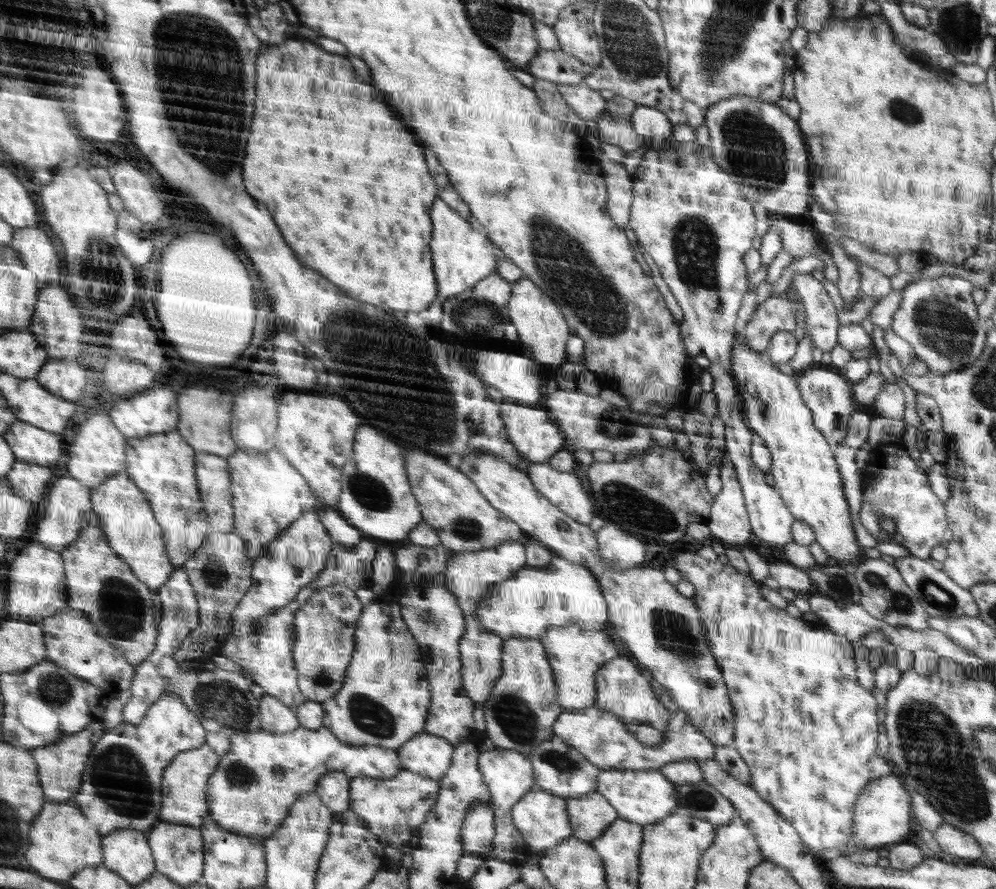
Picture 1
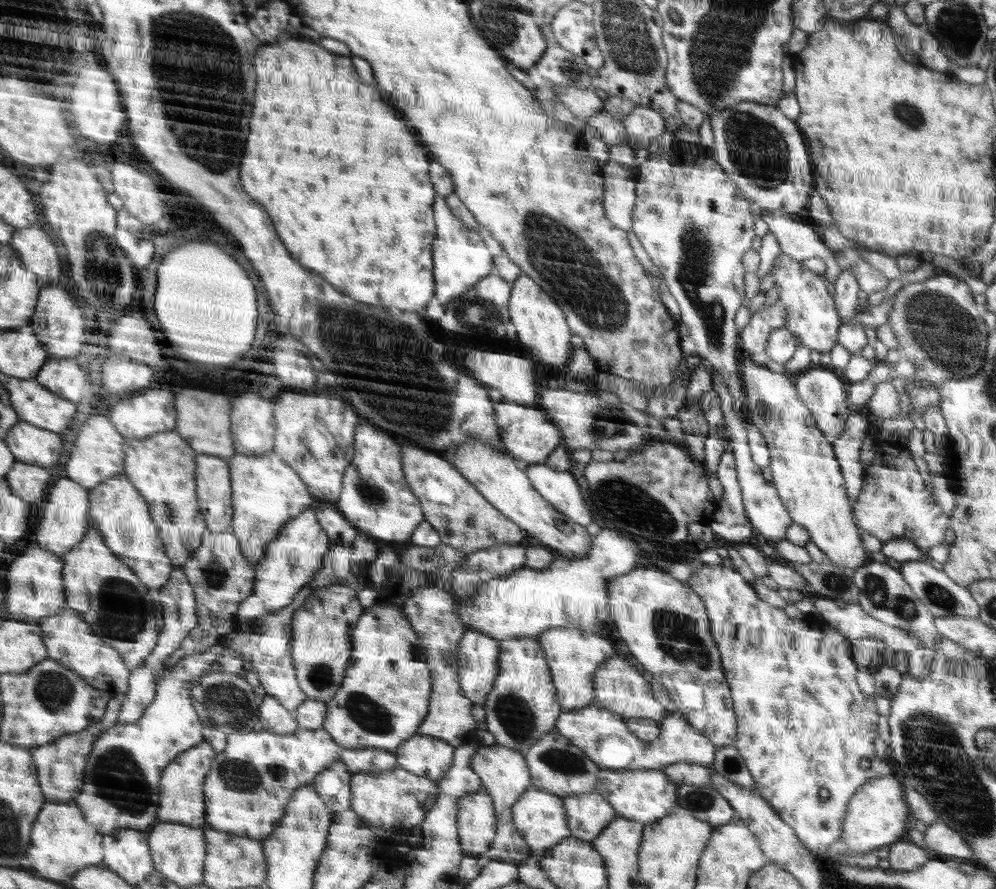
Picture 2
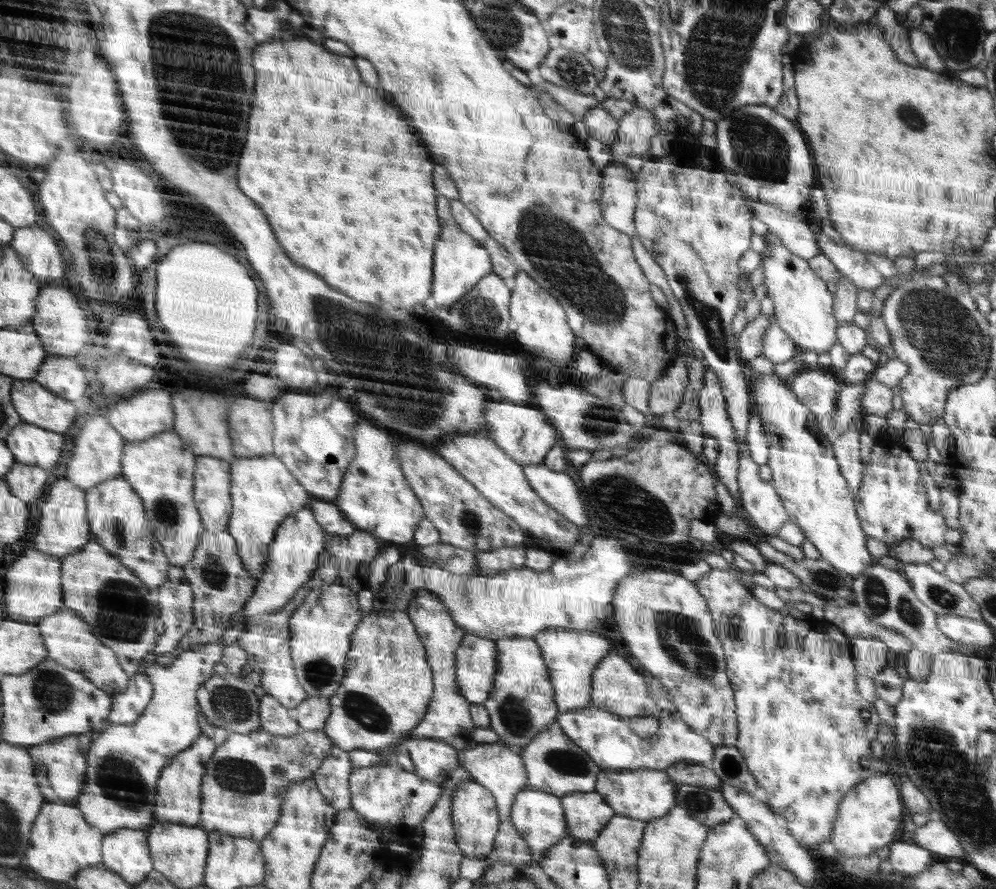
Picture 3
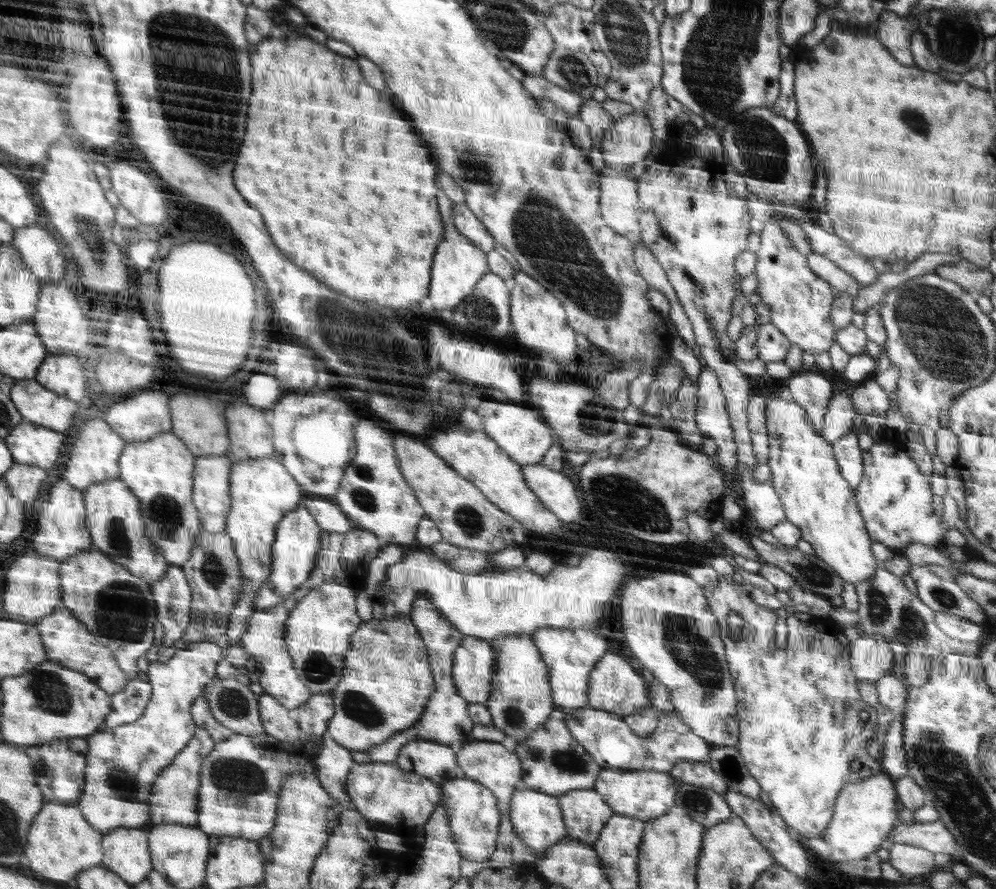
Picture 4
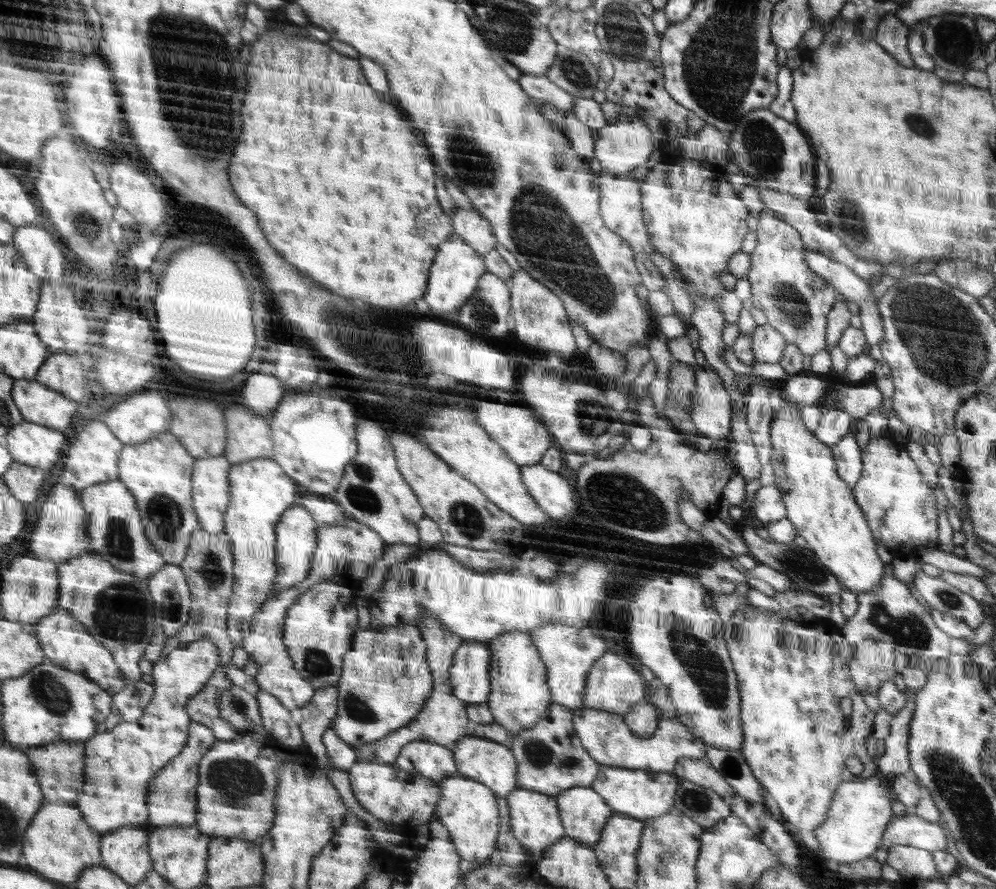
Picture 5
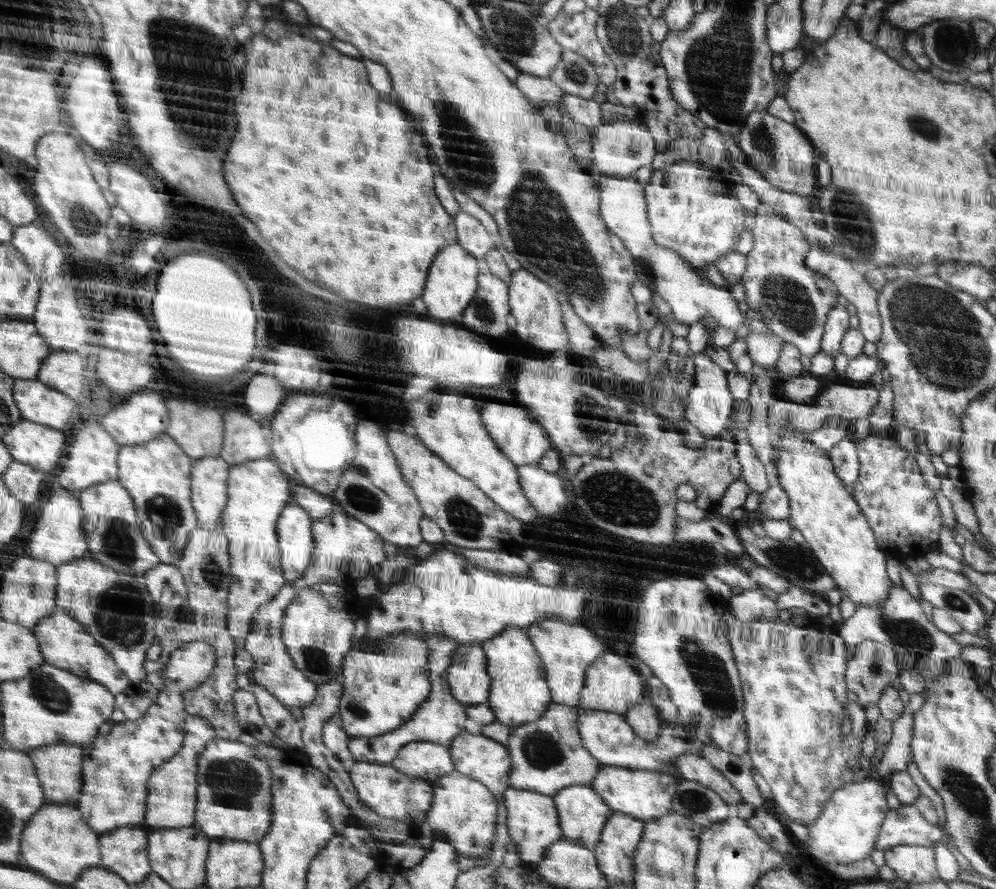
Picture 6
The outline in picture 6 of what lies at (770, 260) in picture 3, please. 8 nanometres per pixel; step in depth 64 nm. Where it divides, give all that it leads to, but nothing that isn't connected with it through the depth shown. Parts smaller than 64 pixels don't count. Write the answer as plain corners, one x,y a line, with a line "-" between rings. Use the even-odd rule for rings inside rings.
760,203
752,213
756,219
753,234
754,244
752,250
746,254
747,265
740,280
744,288
745,301
750,310
758,312
764,319
763,323
772,332
778,335
785,343
793,344
799,348
801,355
814,356
821,351
825,324
828,314
832,312
838,300
838,290
829,279
820,272
806,266
804,259
809,251
809,241
805,238
804,231
780,214
773,207

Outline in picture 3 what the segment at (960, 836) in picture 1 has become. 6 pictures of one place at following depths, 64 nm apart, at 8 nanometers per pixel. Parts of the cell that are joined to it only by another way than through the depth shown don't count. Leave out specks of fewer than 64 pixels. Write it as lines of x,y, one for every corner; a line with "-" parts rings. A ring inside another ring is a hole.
937,817
927,822
922,827
917,827
916,833
905,834
906,840
923,846
935,856
941,855
963,860
966,850
958,834
954,833

